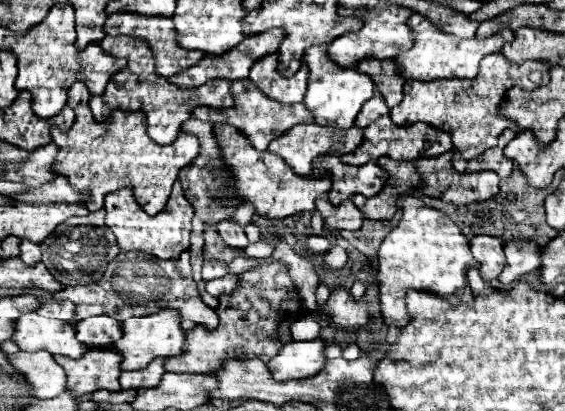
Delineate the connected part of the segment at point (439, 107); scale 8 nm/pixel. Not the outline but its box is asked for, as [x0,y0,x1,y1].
[390,53,548,161]

